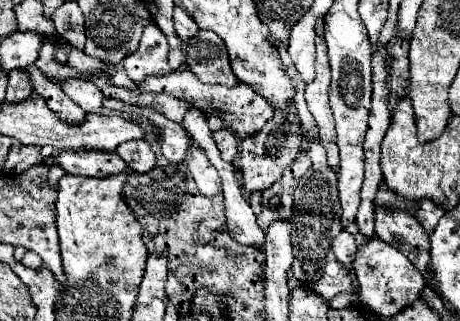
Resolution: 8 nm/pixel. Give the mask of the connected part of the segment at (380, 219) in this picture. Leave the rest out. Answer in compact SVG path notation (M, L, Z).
M375 202L375 232L399 252L403 252L425 276L429 270L429 236L421 224L403 210L391 210Z

